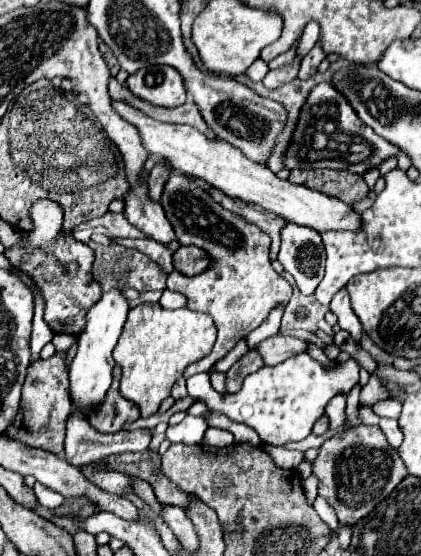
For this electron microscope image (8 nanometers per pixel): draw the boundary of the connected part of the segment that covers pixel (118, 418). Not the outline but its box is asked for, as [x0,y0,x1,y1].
[94,369,140,433]

